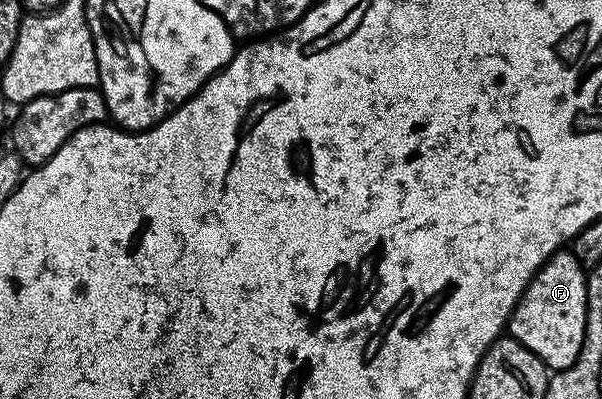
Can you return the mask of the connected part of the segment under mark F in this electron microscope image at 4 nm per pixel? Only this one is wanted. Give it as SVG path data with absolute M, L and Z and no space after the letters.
M563 249L550 256L548 262L532 277L532 281L524 289L516 309L510 315L509 334L520 341L540 361L546 363L551 372L563 371L580 353L580 345L584 341L584 321L586 320L586 271L576 261L573 250Z

